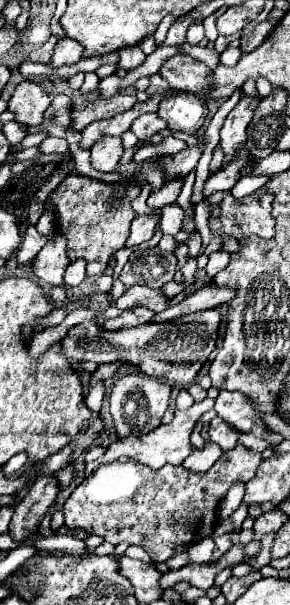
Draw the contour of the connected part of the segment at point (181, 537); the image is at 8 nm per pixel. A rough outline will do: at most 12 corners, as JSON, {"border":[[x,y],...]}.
{"border":[[240,444],[206,474],[118,458],[64,504],[66,526],[158,562],[212,534],[262,458]]}

